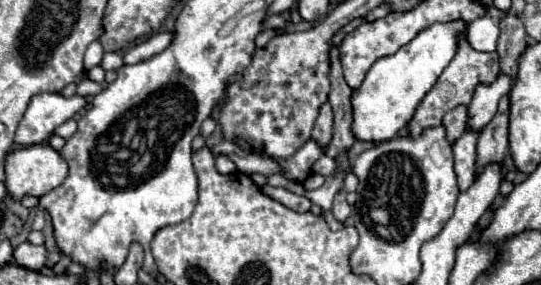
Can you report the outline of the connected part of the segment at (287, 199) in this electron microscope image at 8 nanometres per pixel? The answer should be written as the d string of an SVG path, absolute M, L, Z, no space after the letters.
M266 185L266 187L262 187L262 193L268 195L268 197L272 197L274 201L286 205L286 207L292 209L292 211L298 211L298 213L306 213L306 211L310 211L310 207L312 207L312 201L310 201L308 197L290 193L290 191L280 189L280 187L270 187L270 185Z

